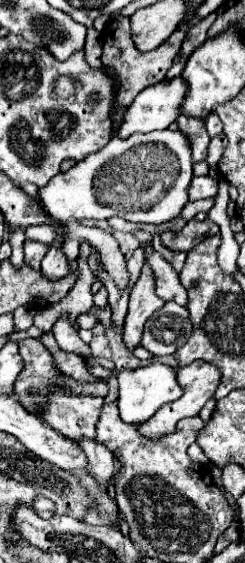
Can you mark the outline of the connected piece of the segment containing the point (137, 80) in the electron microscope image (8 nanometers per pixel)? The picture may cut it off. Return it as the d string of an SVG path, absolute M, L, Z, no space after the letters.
M130 18L112 20L104 28L104 32L102 32L102 66L106 66L108 72L112 72L112 76L116 76L116 80L120 80L120 92L116 92L116 112L126 112L126 108L132 104L132 100L138 96L138 92L164 80L166 72L172 66L174 56L180 52L184 36L186 36L186 32L178 28L156 50L138 52L130 38Z

